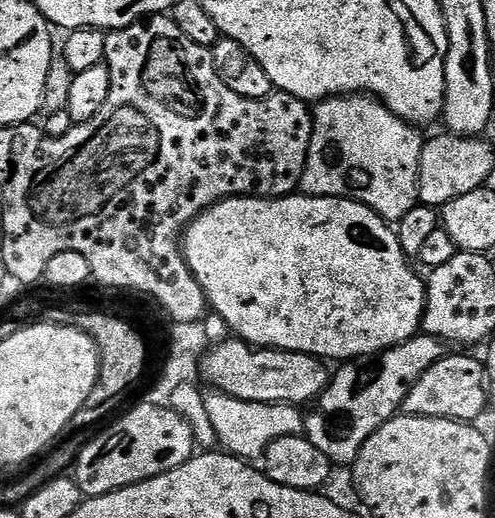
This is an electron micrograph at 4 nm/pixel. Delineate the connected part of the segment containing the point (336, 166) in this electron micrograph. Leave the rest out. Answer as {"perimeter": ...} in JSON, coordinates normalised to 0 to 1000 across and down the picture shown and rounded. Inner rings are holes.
{"perimeter":[[[667,187],[632,205],[634,251],[606,359],[622,380],[701,380],[782,423],[808,423],[848,394],[844,340],[857,264],[760,187]]]}

